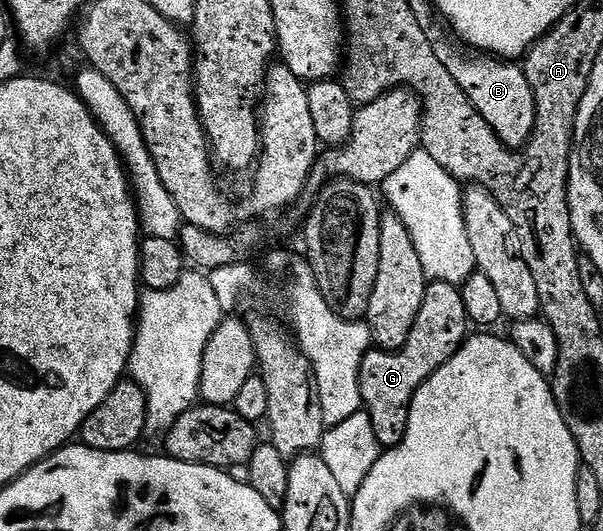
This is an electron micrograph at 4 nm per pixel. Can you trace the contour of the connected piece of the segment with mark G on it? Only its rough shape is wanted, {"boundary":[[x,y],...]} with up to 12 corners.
{"boundary":[[427,284],[400,351],[359,374],[380,448],[405,437],[417,389],[469,338],[462,290]]}

